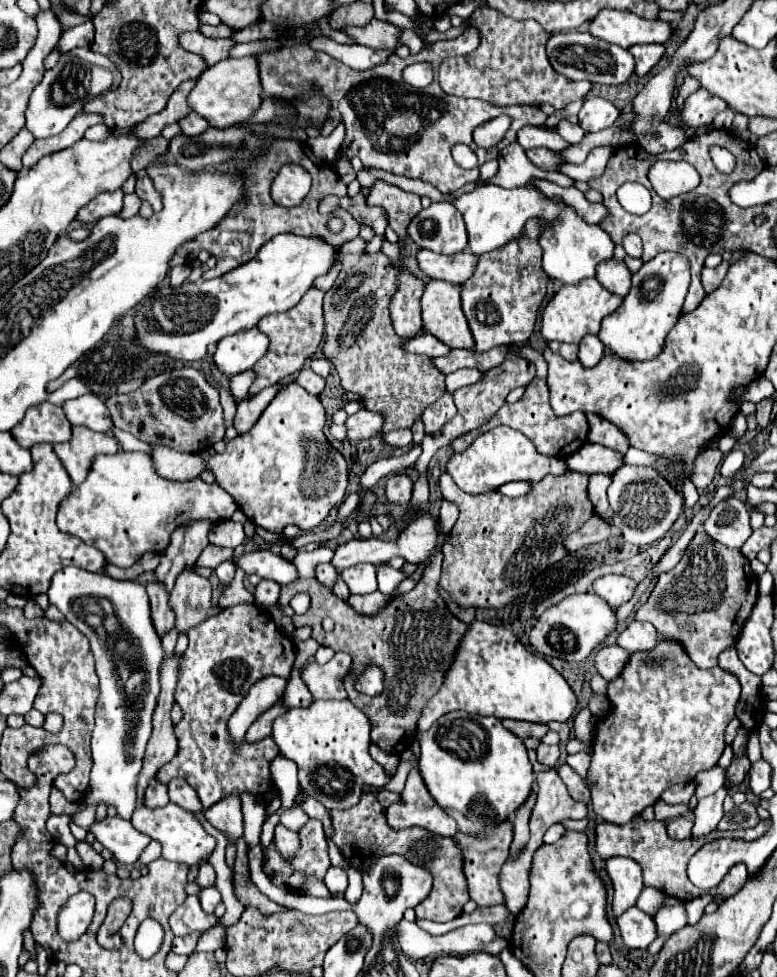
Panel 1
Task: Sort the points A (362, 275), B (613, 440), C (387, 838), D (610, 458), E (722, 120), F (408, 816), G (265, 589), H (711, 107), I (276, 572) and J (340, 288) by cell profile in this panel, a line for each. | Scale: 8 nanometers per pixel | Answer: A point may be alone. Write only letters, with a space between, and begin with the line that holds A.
A J
B
C
D
E
F
G
H
I

